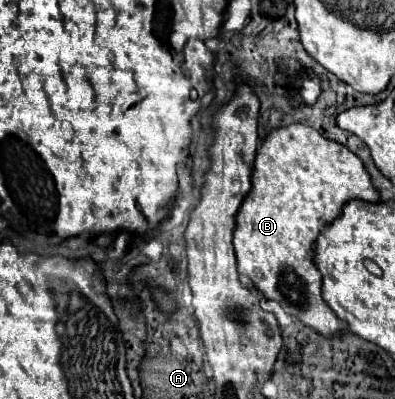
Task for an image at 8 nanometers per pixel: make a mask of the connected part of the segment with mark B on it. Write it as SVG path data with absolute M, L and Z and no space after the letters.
M293 123L289 127L273 129L265 137L255 157L251 183L253 187L237 213L237 229L233 237L239 273L247 275L267 299L277 301L289 315L293 315L301 325L313 329L315 333L323 337L347 333L347 323L335 317L335 313L321 295L321 273L313 263L313 245L319 233L341 215L345 203L353 199L379 203L379 193L373 187L371 177L365 171L361 159L355 153L351 153L345 145L325 139L309 125Z

